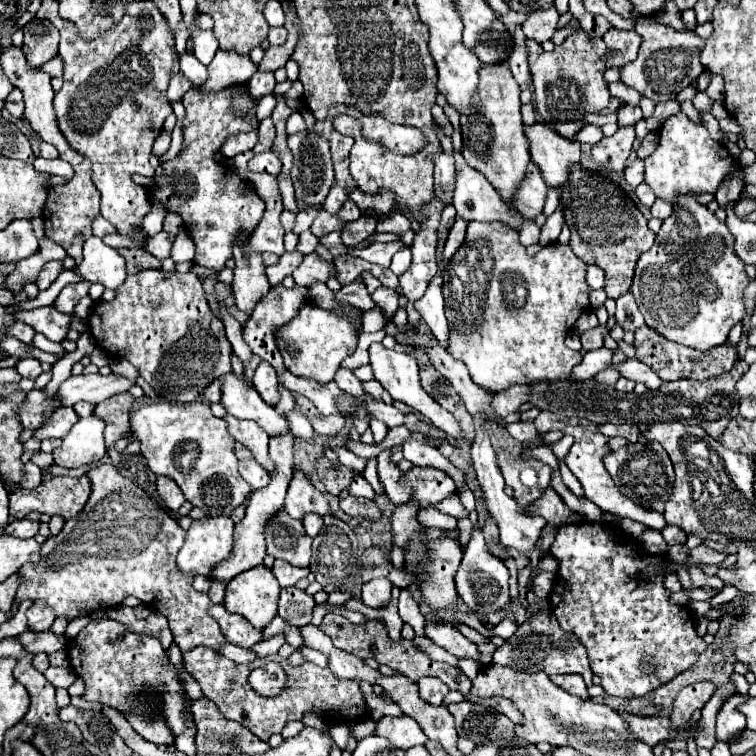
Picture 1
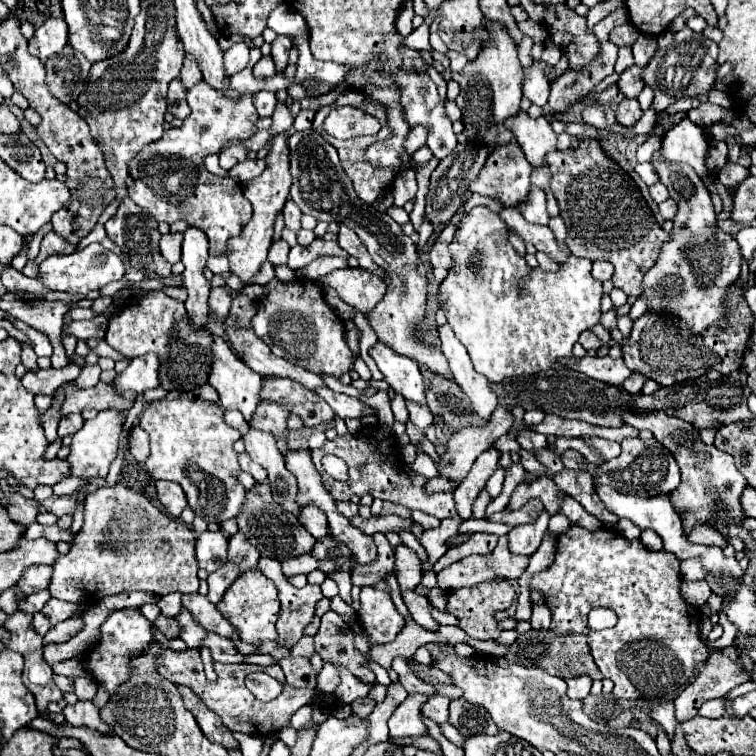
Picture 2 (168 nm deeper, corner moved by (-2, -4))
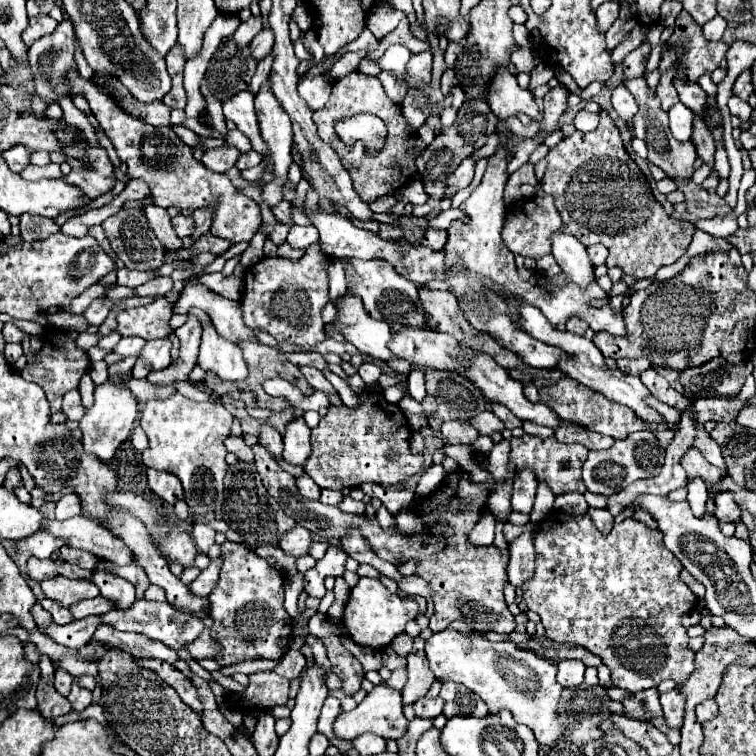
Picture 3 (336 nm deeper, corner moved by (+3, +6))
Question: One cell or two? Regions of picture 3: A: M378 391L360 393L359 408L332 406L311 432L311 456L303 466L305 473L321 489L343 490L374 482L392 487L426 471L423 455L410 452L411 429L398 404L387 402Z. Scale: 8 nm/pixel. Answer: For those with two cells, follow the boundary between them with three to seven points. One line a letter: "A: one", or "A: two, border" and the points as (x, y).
A: one

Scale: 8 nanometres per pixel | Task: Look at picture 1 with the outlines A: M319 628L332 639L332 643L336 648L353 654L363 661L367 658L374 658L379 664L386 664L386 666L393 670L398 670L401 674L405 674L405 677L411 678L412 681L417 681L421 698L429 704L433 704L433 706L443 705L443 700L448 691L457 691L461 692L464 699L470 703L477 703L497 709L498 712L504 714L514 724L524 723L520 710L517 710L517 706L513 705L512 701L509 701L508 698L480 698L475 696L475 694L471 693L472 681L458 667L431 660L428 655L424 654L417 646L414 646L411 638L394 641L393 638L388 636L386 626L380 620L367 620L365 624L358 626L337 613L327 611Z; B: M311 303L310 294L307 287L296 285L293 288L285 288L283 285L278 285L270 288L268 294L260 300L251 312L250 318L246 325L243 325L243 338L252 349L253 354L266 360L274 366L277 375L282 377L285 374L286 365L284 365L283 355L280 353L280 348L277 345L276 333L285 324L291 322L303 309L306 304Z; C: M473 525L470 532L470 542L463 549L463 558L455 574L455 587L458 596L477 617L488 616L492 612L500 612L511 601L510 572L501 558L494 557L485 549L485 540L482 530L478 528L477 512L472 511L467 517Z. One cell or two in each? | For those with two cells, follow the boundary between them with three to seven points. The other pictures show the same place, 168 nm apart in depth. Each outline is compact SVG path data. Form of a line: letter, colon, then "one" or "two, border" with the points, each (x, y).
A: two, border (418, 681), (422, 676), (435, 676), (449, 690)
B: one
C: one

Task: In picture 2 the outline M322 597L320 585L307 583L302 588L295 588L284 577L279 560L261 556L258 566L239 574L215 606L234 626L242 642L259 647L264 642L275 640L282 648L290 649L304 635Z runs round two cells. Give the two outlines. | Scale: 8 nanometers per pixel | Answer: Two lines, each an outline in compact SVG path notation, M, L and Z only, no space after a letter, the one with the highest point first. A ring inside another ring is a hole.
M261 556L257 567L270 581L274 581L274 585L276 585L276 589L279 592L281 608L275 624L278 631L277 642L282 648L290 649L300 641L300 638L304 635L306 626L309 626L312 618L315 616L315 606L323 597L321 586L307 583L302 588L295 588L288 582L287 577L284 577L281 571L281 562L276 559Z
M258 567L239 574L215 606L230 625L234 626L242 642L259 647L264 642L277 641L275 624L281 608L279 592L274 581L264 576Z

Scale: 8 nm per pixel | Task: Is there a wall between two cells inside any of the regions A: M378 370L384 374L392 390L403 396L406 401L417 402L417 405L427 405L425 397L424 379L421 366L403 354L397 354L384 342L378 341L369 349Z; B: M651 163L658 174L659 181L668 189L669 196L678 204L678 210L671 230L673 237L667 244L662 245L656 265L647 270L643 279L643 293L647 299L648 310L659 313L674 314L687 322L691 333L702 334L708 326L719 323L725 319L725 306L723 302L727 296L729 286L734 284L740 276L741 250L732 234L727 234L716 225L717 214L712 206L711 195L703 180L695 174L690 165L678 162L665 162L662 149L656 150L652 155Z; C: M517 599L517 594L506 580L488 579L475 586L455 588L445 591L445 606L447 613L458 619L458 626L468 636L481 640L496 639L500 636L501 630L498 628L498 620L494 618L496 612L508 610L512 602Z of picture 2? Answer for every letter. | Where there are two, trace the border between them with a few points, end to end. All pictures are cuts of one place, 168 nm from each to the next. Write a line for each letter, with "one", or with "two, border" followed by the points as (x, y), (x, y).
A: one
B: one
C: one

